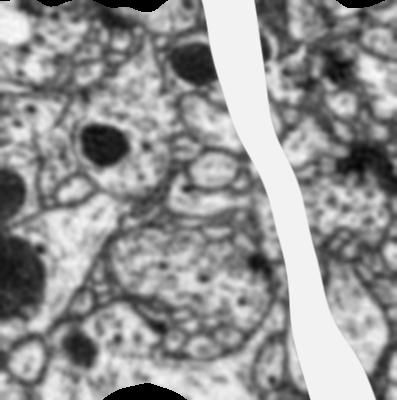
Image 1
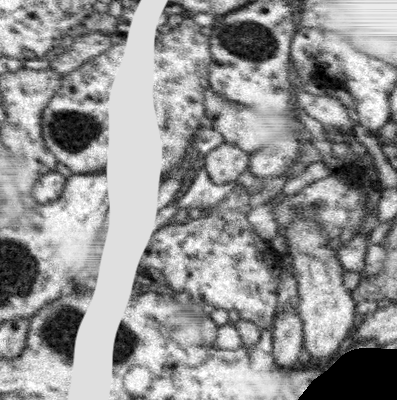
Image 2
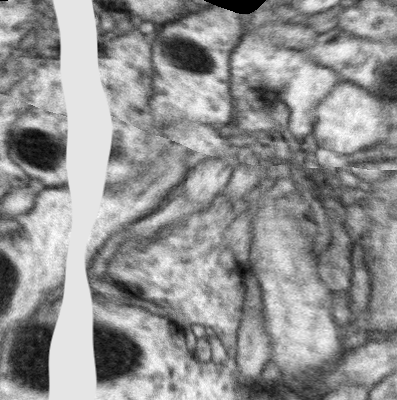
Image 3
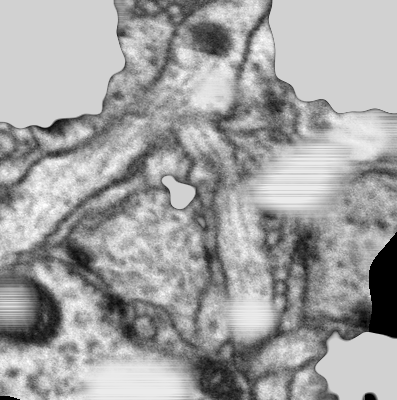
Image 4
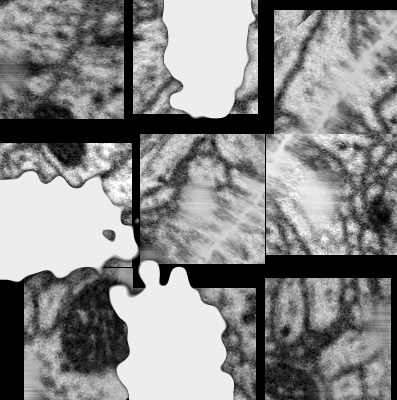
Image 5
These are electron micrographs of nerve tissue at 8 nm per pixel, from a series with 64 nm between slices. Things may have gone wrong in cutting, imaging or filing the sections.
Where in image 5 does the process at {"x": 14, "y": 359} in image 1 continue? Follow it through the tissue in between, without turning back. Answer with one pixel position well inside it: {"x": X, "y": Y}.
{"x": 52, "y": 304}

